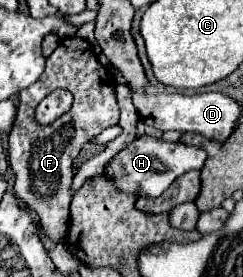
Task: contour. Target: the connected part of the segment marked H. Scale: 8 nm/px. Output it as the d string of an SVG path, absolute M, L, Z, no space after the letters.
M150 135L134 139L128 147L118 151L104 167L104 175L116 185L118 191L138 193L142 197L158 197L162 195L174 179L192 169L202 169L206 161L206 153L200 147L190 147L184 143L168 143L164 139L156 139Z

